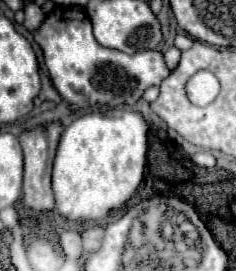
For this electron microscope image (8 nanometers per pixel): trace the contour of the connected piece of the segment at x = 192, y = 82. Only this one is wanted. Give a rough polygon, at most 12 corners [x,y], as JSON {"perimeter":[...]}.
{"perimeter":[[207,70],[186,84],[187,97],[204,106],[219,94],[219,80]]}

